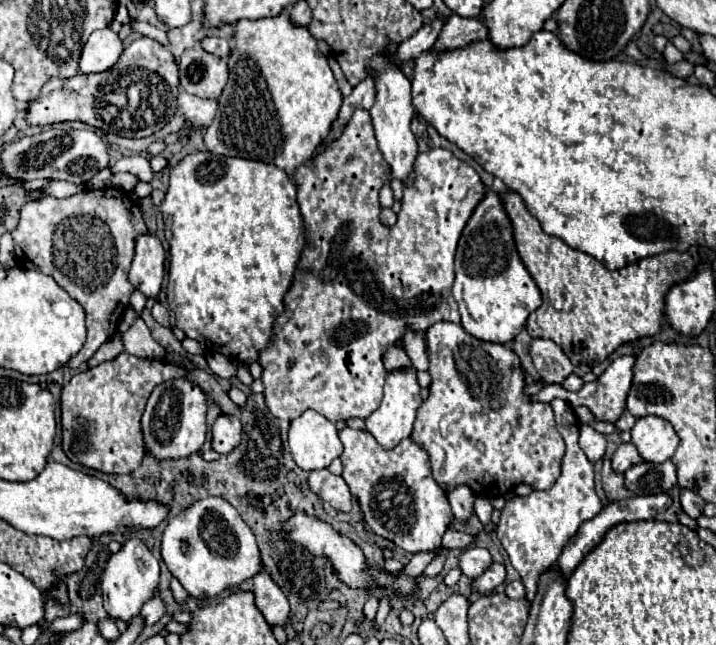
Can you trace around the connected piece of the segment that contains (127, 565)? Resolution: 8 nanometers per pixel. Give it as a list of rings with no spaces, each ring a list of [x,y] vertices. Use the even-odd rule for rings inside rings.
[[[130,539],[124,543],[122,551],[114,553],[102,575],[102,597],[104,609],[110,619],[120,619],[130,623],[142,609],[142,605],[154,597],[160,579],[158,559],[148,551],[140,539]]]

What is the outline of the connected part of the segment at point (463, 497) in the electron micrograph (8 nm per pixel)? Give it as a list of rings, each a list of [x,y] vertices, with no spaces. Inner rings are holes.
[[[456,485],[452,491],[448,491],[448,501],[452,505],[454,517],[456,519],[468,519],[472,513],[472,503],[474,503],[474,493],[468,485]]]

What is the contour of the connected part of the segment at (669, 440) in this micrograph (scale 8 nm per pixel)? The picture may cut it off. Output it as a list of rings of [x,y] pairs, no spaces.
[[[646,415],[638,419],[630,433],[632,443],[636,445],[642,459],[650,463],[668,461],[674,455],[680,441],[674,427],[666,419],[656,415]]]

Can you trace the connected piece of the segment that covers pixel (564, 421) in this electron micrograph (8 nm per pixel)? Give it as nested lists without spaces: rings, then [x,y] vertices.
[[[562,399],[550,401],[550,407],[556,415],[556,429],[566,443],[566,453],[562,457],[562,473],[554,487],[548,491],[532,491],[526,497],[510,497],[496,525],[496,535],[502,547],[508,551],[512,567],[522,575],[522,583],[526,587],[526,601],[532,601],[536,593],[538,575],[560,557],[564,545],[578,531],[578,527],[602,509],[602,503],[594,491],[594,465],[588,461],[588,457],[578,445],[580,421],[574,415],[574,409]]]

